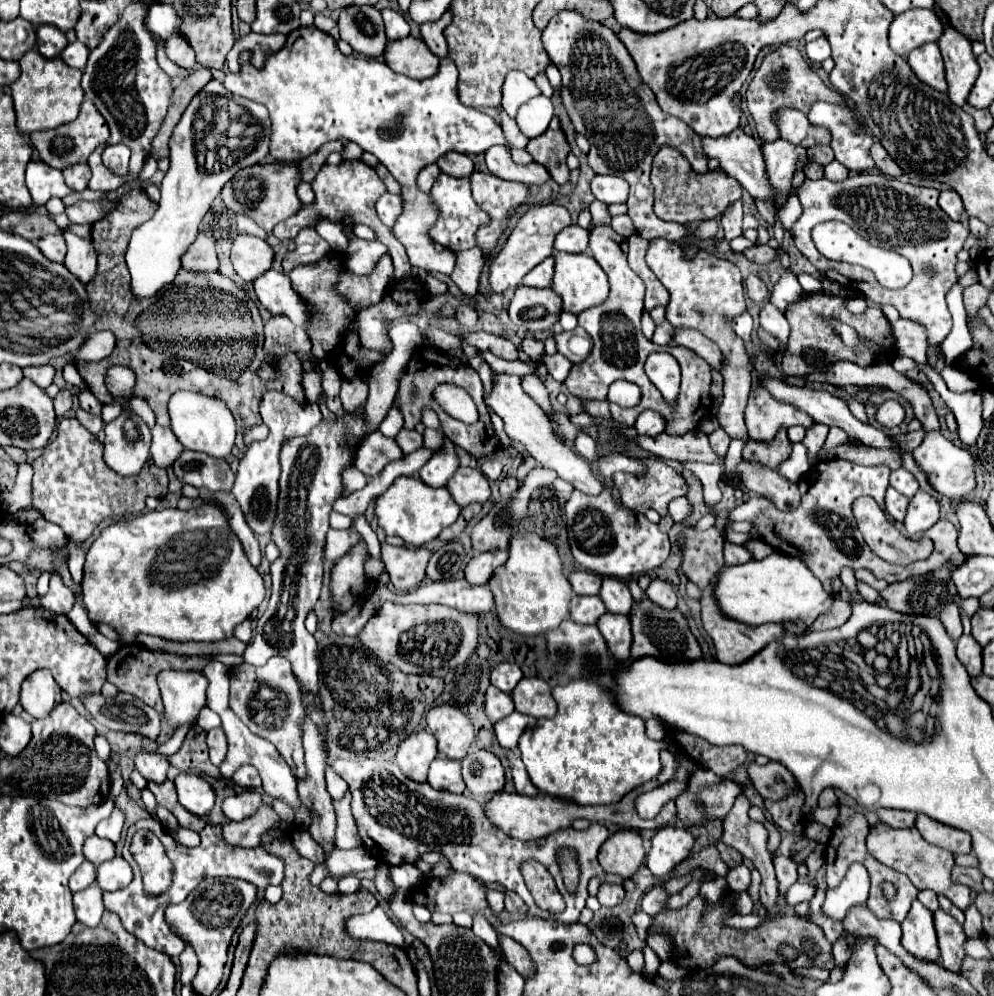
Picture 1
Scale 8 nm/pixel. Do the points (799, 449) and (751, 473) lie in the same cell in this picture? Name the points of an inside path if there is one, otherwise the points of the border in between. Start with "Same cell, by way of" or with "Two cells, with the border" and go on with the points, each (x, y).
Two cells, with the border (777, 471), (781, 476), (783, 476), (783, 478), (786, 478), (789, 482), (798, 483)

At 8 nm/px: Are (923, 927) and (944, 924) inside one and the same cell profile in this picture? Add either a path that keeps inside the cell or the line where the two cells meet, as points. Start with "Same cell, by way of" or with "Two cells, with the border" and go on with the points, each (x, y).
Two cells, with the border (933, 913), (934, 927), (936, 930), (938, 947), (940, 948), (940, 963)

